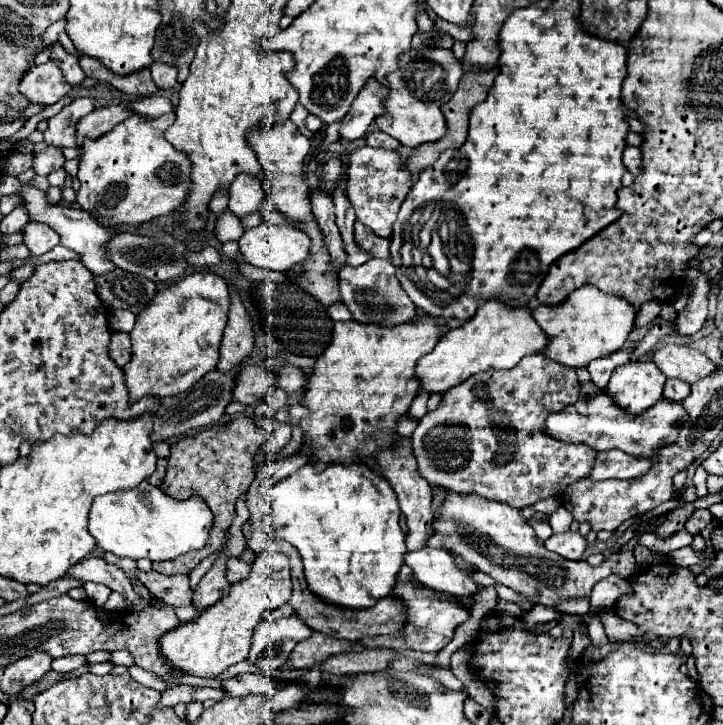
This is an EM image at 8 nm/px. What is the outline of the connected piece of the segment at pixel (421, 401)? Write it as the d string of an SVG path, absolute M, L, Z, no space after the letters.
M420 391L420 393L416 395L416 399L412 401L412 407L410 407L410 411L408 411L408 417L414 419L414 421L422 419L422 417L426 415L426 401L428 401L428 393Z

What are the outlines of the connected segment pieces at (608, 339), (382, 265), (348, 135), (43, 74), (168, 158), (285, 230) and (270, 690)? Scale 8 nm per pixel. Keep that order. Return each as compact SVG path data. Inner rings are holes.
M584 285L562 305L538 305L532 309L532 317L548 337L548 345L542 349L542 355L560 365L580 369L588 367L592 359L606 357L624 345L626 337L634 329L636 309L630 309L630 303L622 301L622 297L600 293L594 285Z
M370 259L362 267L344 265L340 269L340 293L354 321L372 323L378 327L396 327L412 323L416 319L416 305L400 287L394 275L394 265L388 259Z
M370 81L370 85L366 85L366 89L358 95L358 101L354 101L354 109L350 109L350 113L342 119L338 129L340 139L356 141L364 137L370 123L378 117L378 113L382 113L382 97L386 97L386 89L378 89L378 85Z
M48 61L46 65L34 65L20 81L20 93L30 101L38 105L54 105L62 97L70 93L70 85L62 77L58 65L54 61Z
M174 113L162 115L160 119L144 121L138 115L128 117L120 125L116 125L112 131L98 139L84 141L80 149L80 169L78 169L78 181L80 181L80 191L76 193L76 203L92 213L100 223L110 225L110 227L120 227L120 225L140 225L144 221L156 219L160 215L168 215L176 207L180 207L186 199L186 193L190 191L190 161L182 157L166 139L164 131L174 123Z
M262 221L258 227L246 229L244 235L238 239L238 249L248 265L262 267L266 271L288 271L292 265L306 259L310 247L310 239L300 229L288 227L288 225L272 225L268 221Z
M244 673L244 675L240 675L240 679L238 677L226 679L224 689L232 697L246 697L246 695L274 697L274 693L276 693L276 685L260 673Z

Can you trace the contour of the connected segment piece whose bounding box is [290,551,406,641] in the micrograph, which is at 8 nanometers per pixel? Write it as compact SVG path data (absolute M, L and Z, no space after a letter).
M294 551L294 557L290 557L292 563L292 597L290 597L290 607L294 613L312 629L330 637L338 637L344 641L360 641L362 637L374 637L374 635L386 635L386 633L398 633L402 631L402 621L404 621L404 605L394 599L394 597L384 597L378 601L378 605L370 609L360 609L360 611L350 611L350 609L340 609L336 605L324 603L318 597L314 597L308 591L304 573L302 573L302 561L300 555Z

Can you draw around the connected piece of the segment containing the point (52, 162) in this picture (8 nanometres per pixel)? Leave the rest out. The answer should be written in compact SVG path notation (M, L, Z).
M46 147L46 151L34 155L32 169L36 175L50 175L54 169L60 169L64 161L66 159L58 147Z

